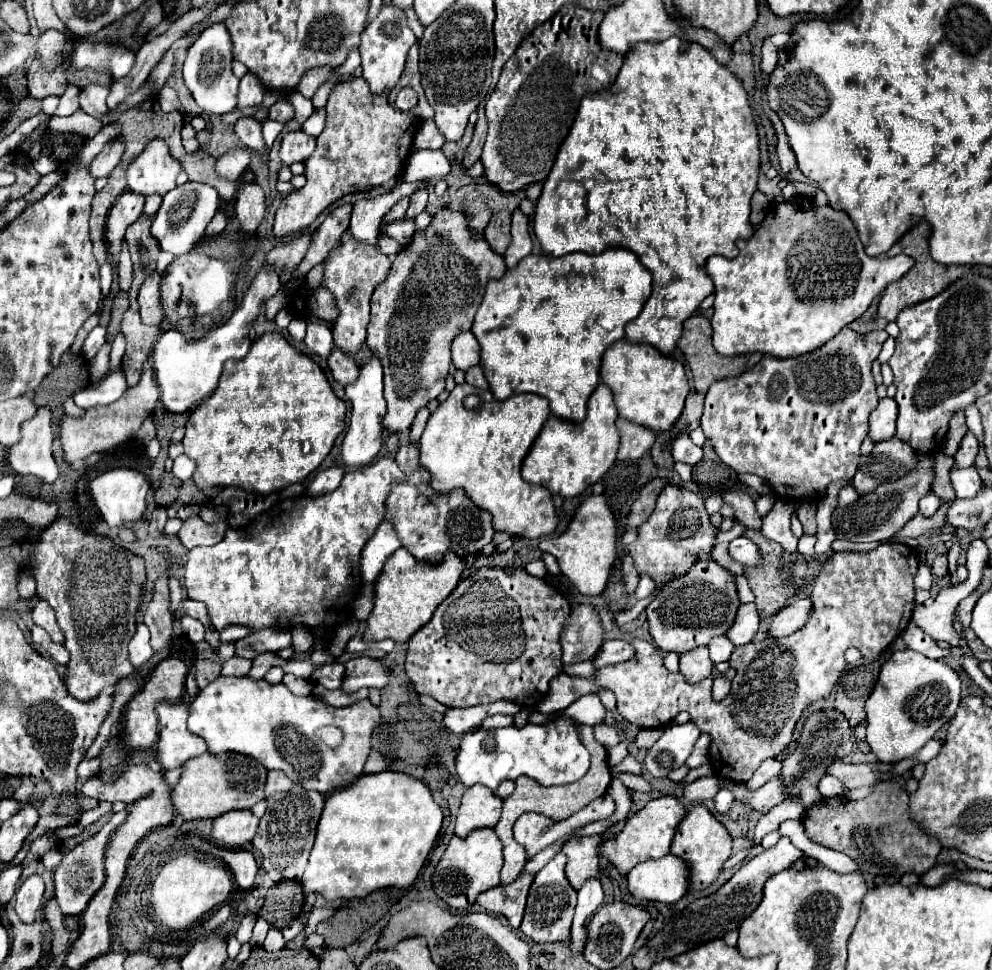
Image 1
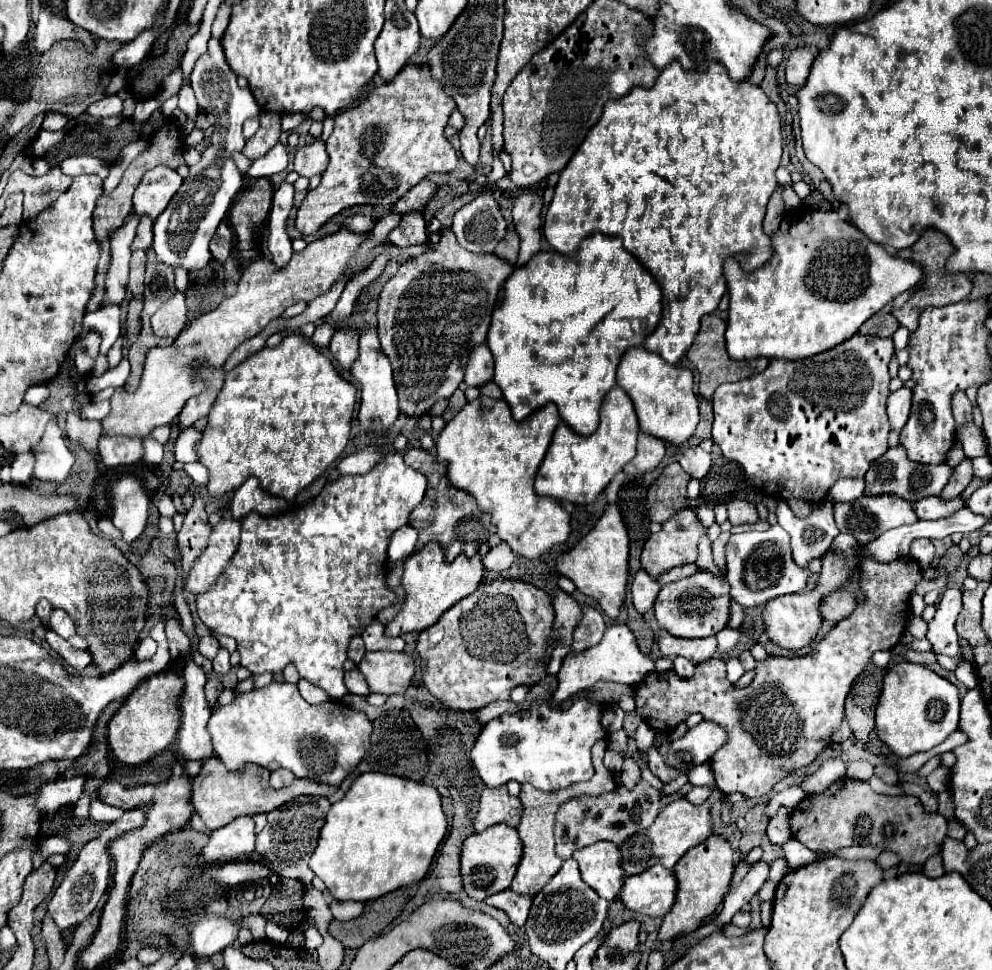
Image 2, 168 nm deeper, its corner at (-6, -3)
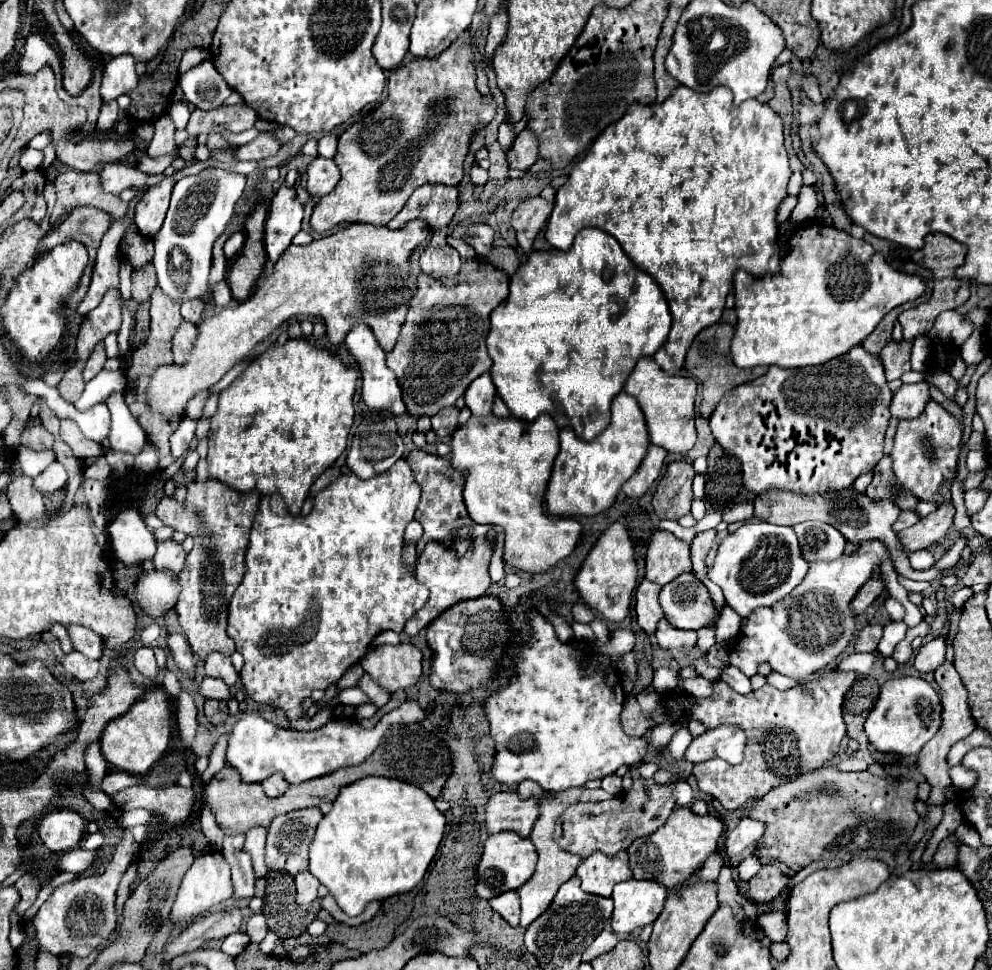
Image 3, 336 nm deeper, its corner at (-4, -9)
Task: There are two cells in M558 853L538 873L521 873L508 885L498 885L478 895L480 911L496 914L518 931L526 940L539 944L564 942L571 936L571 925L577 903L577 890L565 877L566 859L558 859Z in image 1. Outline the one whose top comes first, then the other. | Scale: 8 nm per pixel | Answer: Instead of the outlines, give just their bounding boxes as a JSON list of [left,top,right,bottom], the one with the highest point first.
[[518,853,577,944],[475,873,534,931]]

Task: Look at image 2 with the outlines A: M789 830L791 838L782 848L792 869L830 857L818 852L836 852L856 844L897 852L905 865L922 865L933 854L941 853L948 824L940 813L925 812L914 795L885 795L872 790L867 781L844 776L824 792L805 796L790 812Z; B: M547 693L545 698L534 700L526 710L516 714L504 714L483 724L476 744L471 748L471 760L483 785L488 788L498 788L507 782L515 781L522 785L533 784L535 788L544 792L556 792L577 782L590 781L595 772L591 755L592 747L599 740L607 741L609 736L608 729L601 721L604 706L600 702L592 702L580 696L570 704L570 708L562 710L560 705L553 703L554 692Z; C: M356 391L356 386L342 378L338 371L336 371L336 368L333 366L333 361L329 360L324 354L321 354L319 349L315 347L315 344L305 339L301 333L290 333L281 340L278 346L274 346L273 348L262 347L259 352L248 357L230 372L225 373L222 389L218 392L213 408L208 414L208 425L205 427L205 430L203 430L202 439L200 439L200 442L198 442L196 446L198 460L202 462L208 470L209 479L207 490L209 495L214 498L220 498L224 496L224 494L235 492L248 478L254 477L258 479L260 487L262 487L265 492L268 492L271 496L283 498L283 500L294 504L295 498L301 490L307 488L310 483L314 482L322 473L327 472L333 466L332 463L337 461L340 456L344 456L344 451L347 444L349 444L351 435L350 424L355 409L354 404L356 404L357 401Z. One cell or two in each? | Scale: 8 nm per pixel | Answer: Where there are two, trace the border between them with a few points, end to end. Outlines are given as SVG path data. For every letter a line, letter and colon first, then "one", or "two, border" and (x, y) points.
A: two, border (791, 838), (804, 844), (817, 852)
B: one
C: one

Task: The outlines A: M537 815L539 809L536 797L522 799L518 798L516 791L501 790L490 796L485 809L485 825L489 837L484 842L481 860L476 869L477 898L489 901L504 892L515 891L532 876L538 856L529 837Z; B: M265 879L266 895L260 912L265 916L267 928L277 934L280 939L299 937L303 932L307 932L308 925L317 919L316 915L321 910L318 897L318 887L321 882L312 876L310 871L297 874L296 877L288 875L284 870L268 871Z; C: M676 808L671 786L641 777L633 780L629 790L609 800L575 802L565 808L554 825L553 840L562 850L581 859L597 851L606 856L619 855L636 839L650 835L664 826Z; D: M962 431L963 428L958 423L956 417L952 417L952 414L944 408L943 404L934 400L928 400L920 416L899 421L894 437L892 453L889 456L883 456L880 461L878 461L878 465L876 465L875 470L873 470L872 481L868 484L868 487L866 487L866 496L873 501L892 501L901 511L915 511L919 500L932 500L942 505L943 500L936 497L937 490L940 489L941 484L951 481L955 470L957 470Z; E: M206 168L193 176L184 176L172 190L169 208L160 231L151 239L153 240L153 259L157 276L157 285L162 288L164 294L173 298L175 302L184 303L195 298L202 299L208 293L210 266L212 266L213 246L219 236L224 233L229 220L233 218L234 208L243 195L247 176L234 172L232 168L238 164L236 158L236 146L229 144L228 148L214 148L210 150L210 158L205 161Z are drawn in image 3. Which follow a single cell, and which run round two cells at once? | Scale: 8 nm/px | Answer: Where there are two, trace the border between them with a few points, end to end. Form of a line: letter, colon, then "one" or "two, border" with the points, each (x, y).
A: two, border (489, 835), (497, 831), (511, 830), (528, 838)
B: two, border (294, 877), (295, 900), (299, 904), (313, 903), (318, 900)
C: one
D: two, border (890, 455), (893, 474), (919, 499)
E: one

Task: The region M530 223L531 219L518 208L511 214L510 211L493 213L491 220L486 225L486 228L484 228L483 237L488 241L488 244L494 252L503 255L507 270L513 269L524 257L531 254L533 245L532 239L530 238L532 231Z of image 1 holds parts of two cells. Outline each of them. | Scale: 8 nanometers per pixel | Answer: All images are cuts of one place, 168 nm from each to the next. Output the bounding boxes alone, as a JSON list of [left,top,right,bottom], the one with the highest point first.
[[503,209,532,270],[483,211,511,255]]

